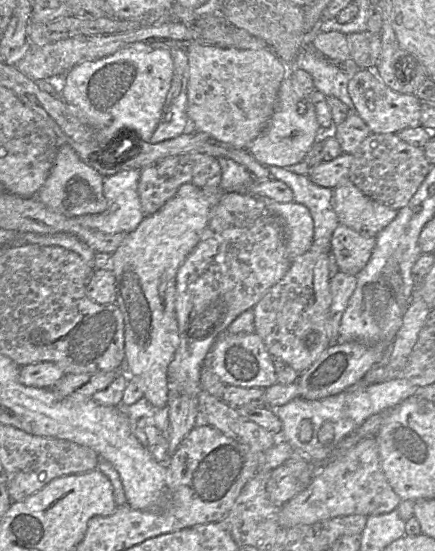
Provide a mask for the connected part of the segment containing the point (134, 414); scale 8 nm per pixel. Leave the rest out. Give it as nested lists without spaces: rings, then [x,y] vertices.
[[[144,396],[131,405],[121,403],[116,407],[128,417],[131,431],[144,446],[147,446],[146,429],[148,427],[156,427],[163,431],[163,428],[168,428],[170,424],[167,405],[156,407]]]

